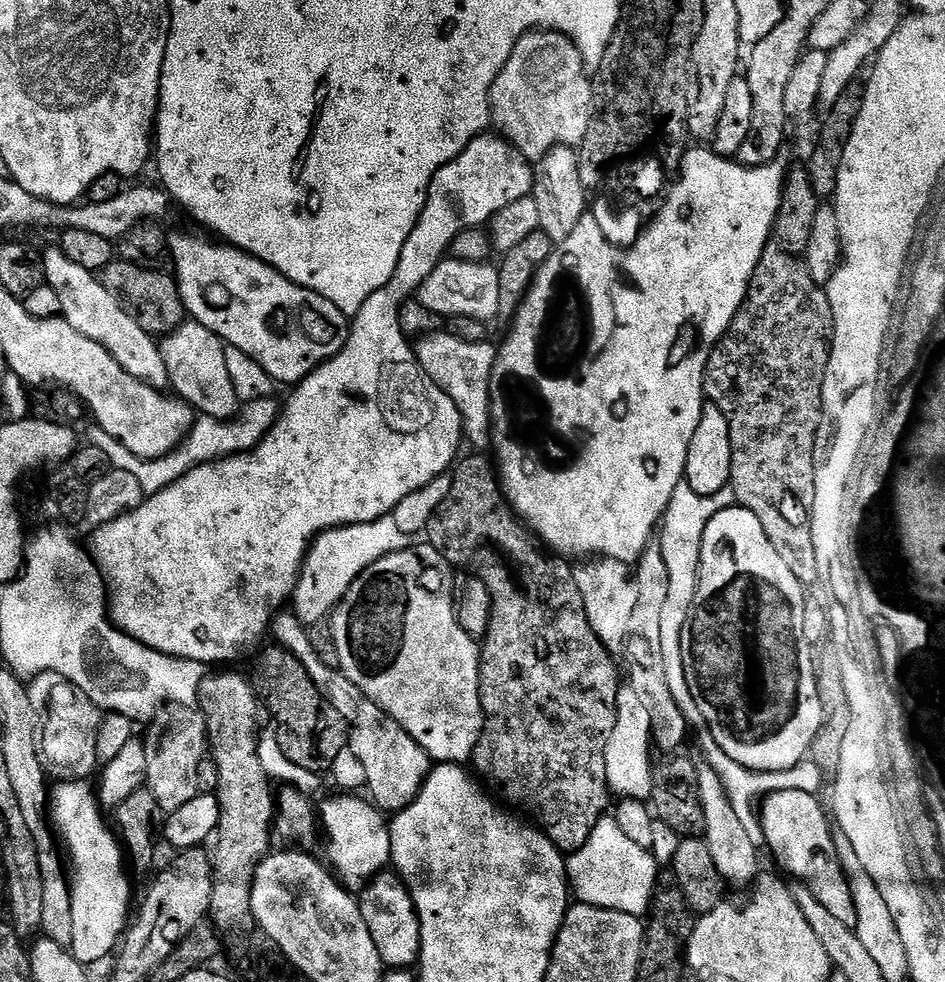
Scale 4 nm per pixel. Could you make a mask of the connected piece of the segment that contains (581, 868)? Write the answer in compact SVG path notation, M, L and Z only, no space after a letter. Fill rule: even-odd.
M615 819L600 820L586 846L567 857L566 867L571 891L579 903L618 910L631 916L643 917L647 913L658 879L656 859L651 851L630 842L616 825Z

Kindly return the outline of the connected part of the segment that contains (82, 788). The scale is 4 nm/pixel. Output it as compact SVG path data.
M60 782L50 796L50 820L63 847L64 844L68 847L66 856L70 861L74 914L74 942L70 951L73 958L85 966L93 966L117 951L133 911L125 849L110 824L108 829L102 805L93 785L92 788L90 785L88 782Z

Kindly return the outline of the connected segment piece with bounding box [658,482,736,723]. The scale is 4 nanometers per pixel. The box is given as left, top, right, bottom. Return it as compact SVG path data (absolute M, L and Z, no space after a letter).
M687 482L676 487L664 511L664 519L658 528L658 543L662 556L666 560L669 571L669 586L666 602L662 611L662 655L666 662L666 677L674 700L688 722L699 723L701 715L695 705L694 696L690 694L690 686L686 682L686 670L682 666L682 630L686 626L686 618L690 614L690 606L694 602L694 590L700 577L700 555L702 554L702 534L706 534L706 526L714 514L733 507L736 495L731 486L718 490L709 496L698 494Z

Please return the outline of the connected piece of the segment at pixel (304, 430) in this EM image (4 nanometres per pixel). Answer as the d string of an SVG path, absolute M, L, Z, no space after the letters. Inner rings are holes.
M485 134L479 136L476 140L470 142L470 146L466 146L466 150L462 150L462 154L458 154L458 158L454 158L446 166L442 166L442 170L438 170L438 174L434 174L434 178L430 182L428 187L428 197L426 198L426 206L422 210L422 214L418 218L418 222L414 226L414 230L410 230L410 238L406 238L406 246L402 246L402 258L398 258L398 266L394 270L394 274L390 278L390 282L386 282L386 286L382 286L382 290L374 290L374 294L370 294L370 298L366 298L366 302L362 302L362 310L358 310L351 317L350 327L348 330L348 337L346 342L342 346L342 350L338 354L334 354L334 358L330 358L322 366L318 366L307 376L305 380L301 380L299 384L295 385L291 389L292 397L289 398L288 404L283 405L280 417L276 419L276 424L266 434L266 438L262 438L262 442L258 442L258 446L252 449L251 452L239 452L236 456L222 457L220 460L210 461L208 464L198 465L180 478L174 481L172 485L166 486L161 492L156 492L149 495L142 503L135 508L132 512L128 512L124 516L118 517L114 522L109 524L99 525L95 529L96 532L92 536L92 548L90 547L90 555L93 560L96 561L100 575L106 585L106 596L110 601L110 619L116 627L122 629L126 635L132 636L136 640L141 640L146 646L150 646L154 650L158 650L162 654L167 656L176 656L180 660L193 660L199 664L205 666L224 666L227 660L236 660L243 652L248 652L260 639L263 638L264 632L266 633L271 629L272 621L274 617L285 607L286 601L291 597L292 592L296 589L296 579L300 577L300 565L304 562L304 557L307 556L309 548L312 547L312 541L320 536L330 528L344 528L348 524L365 524L366 522L374 522L375 520L381 520L383 516L387 516L395 510L398 506L398 502L402 502L402 498L410 498L410 494L414 494L414 490L422 490L422 486L426 486L430 482L434 482L434 478L445 475L457 463L458 455L456 451L459 450L460 444L462 445L462 429L460 427L460 415L458 414L458 406L454 406L454 402L446 395L440 387L428 377L422 370L422 366L416 360L416 354L413 345L410 343L409 337L402 330L400 325L400 307L406 303L407 300L413 299L419 293L422 282L426 282L426 278L430 278L430 274L434 274L434 270L438 267L441 260L445 259L449 255L454 238L458 234L462 234L462 230L470 230L471 228L478 228L487 225L498 214L498 210L503 210L505 206L510 206L510 202L518 202L518 198L526 198L532 195L533 187L533 165L514 147L513 144L508 143L503 136L499 134Z

